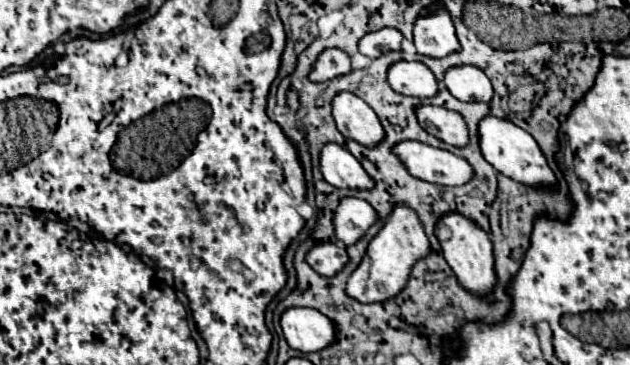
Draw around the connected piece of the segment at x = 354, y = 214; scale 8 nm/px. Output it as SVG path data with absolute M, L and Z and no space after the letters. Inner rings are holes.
M342 198L334 210L332 226L336 232L336 238L342 240L346 246L354 244L358 238L364 236L364 232L376 222L374 208L360 200L360 198Z

